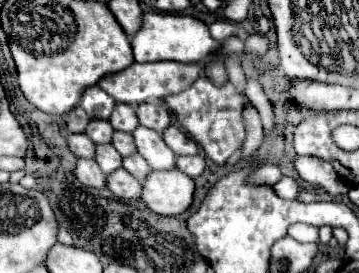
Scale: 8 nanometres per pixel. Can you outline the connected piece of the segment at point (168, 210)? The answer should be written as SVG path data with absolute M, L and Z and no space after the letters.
M180 170L152 172L142 184L142 200L160 216L178 216L194 202L196 184Z

